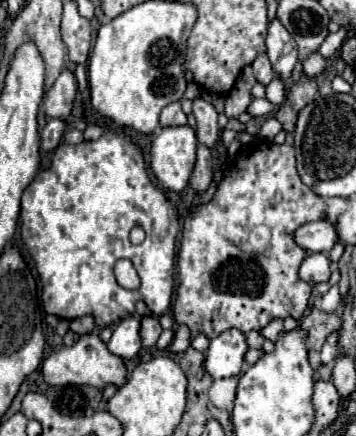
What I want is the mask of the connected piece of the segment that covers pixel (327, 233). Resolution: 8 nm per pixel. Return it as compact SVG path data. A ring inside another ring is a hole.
M328 220L308 222L294 232L294 242L308 252L328 252L338 242L336 228Z

